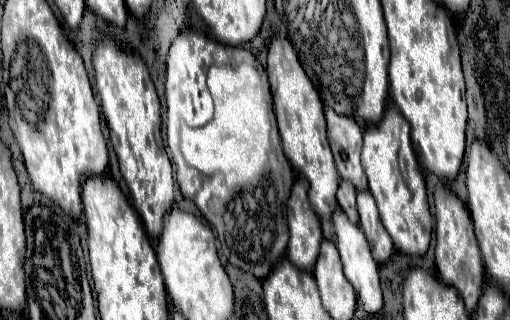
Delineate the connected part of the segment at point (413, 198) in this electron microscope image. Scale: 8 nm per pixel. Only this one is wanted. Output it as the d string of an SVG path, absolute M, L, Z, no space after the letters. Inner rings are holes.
M390 108L378 124L366 128L362 148L362 168L368 176L368 190L376 200L380 222L390 234L396 250L408 256L424 256L432 232L426 186L422 170L416 162L414 148L410 144L410 124L406 124L406 120L400 116L396 108Z

